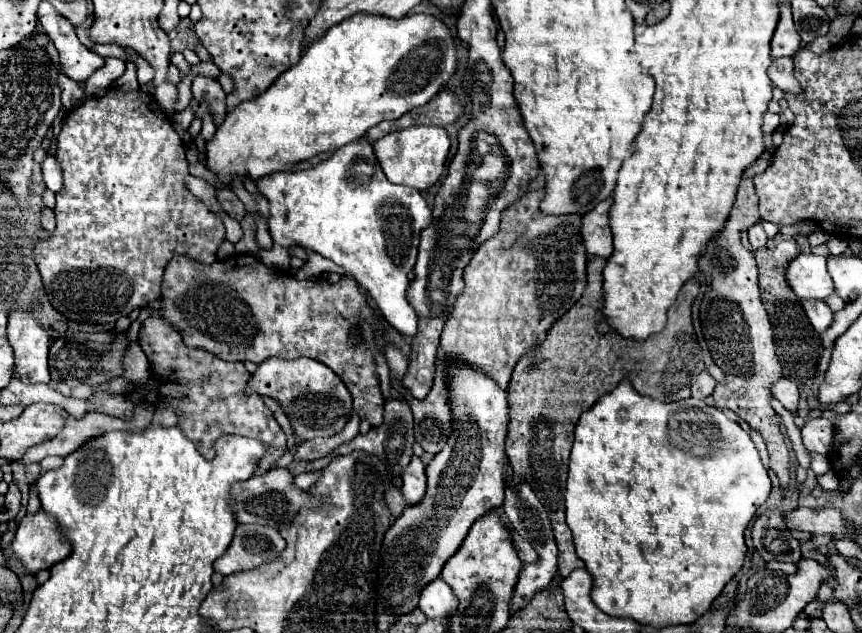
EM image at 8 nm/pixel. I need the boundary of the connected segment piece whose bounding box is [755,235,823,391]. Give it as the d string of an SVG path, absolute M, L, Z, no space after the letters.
M777 235L777 237L769 239L767 245L755 253L755 259L757 259L757 267L759 267L761 301L769 313L769 321L773 327L773 339L777 345L777 355L779 355L781 365L783 365L783 377L795 381L799 385L799 389L803 391L811 385L811 381L817 373L817 363L819 363L823 347L821 347L819 333L813 331L809 319L805 317L805 311L803 311L799 299L795 297L793 289L785 281L785 267L789 265L789 261L795 255L799 255L795 241L791 241L783 235Z

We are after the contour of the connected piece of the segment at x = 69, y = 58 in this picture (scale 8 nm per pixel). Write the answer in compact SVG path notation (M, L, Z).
M41 1L37 15L45 33L55 43L59 51L61 71L69 79L75 83L85 83L99 67L103 67L103 57L81 45L75 35L75 27L69 21L61 19L61 15L57 15L49 3Z

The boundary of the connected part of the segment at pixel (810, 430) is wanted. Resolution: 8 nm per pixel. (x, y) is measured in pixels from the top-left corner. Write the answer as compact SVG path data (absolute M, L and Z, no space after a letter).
M811 419L805 421L805 425L801 427L801 437L803 437L803 445L811 451L811 453L819 453L819 455L829 455L831 447L833 447L833 423L829 419Z

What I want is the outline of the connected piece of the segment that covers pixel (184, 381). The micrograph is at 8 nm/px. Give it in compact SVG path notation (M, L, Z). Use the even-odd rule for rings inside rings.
M149 317L143 321L139 341L141 345L145 345L145 355L149 359L151 385L131 385L121 395L113 395L107 391L107 385L99 385L93 389L87 411L105 413L119 419L133 419L133 411L141 405L141 401L145 401L147 407L155 407L157 403L161 403L163 407L171 407L179 415L177 427L185 431L187 439L199 445L199 451L205 459L215 457L213 445L221 435L243 435L259 439L265 445L265 455L261 457L253 475L263 475L275 465L275 461L287 449L287 435L275 421L273 413L265 407L261 395L245 395L245 385L251 375L247 373L243 363L221 361L207 351L185 347L181 335L171 327L171 323L161 317Z

